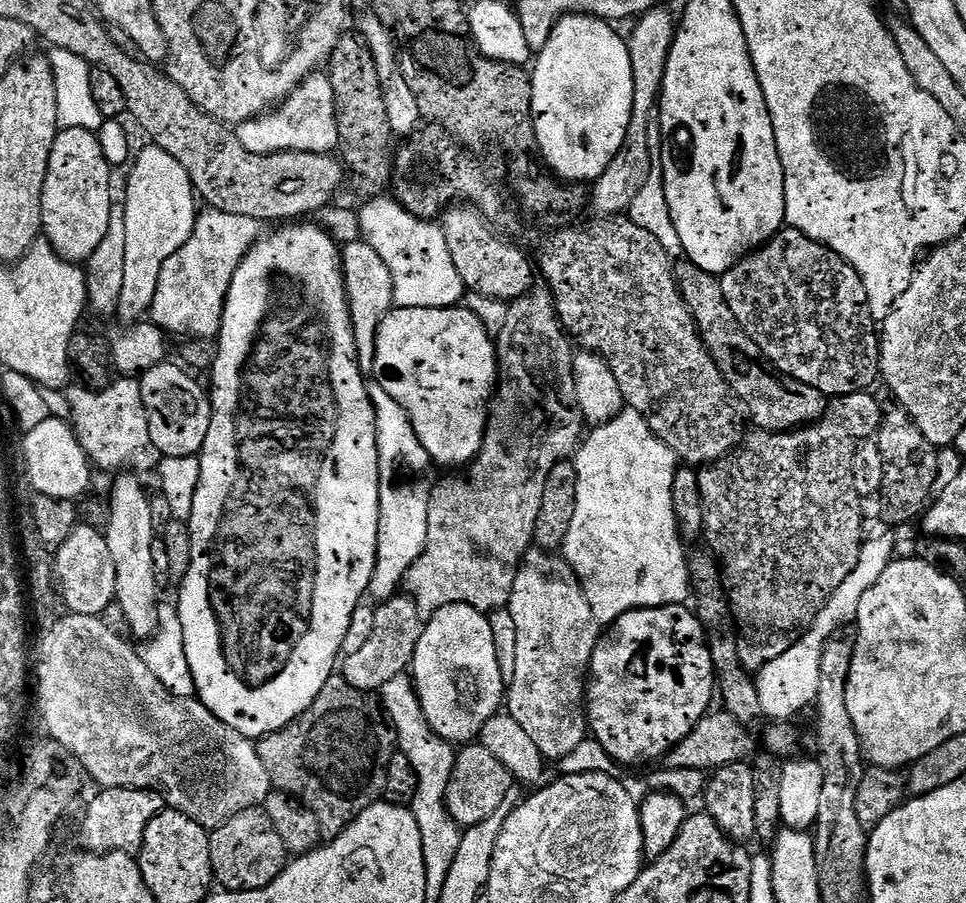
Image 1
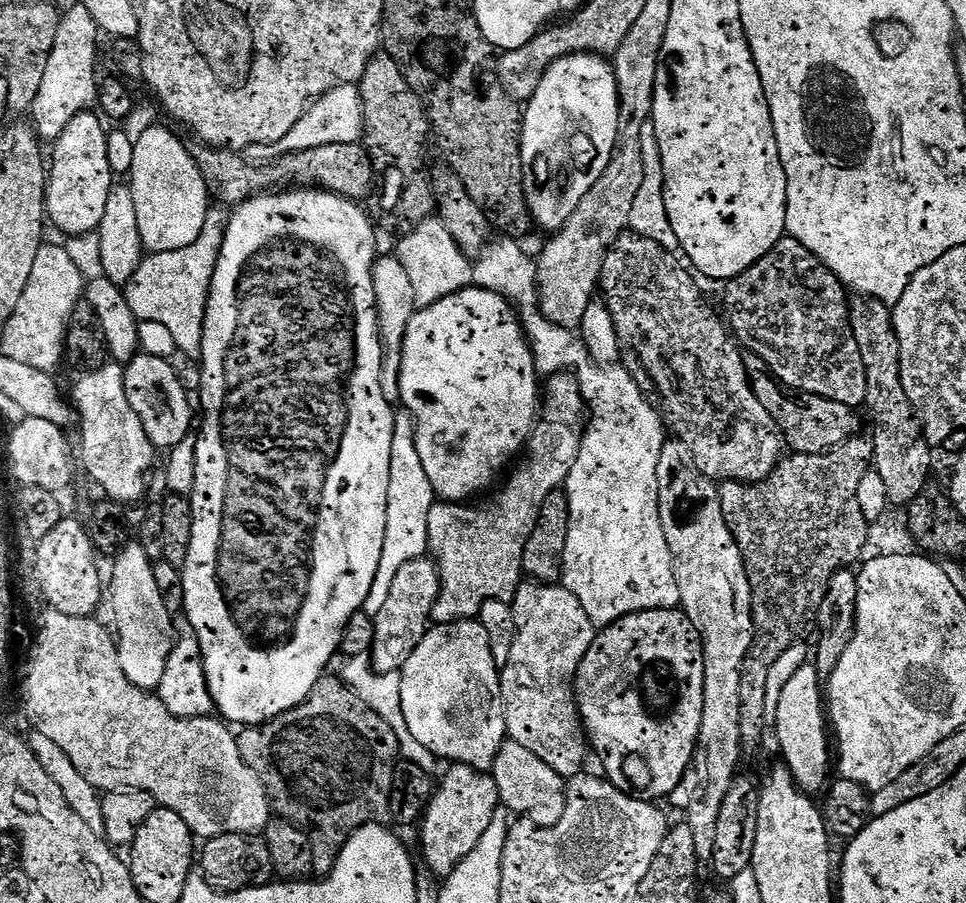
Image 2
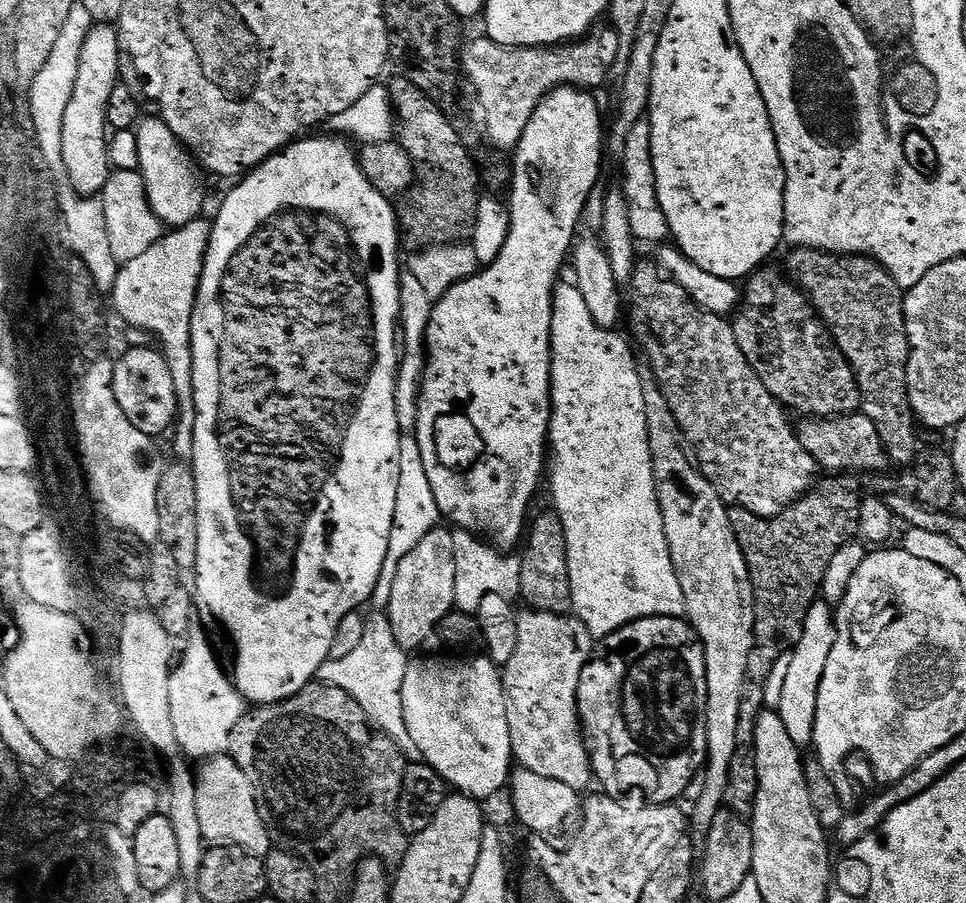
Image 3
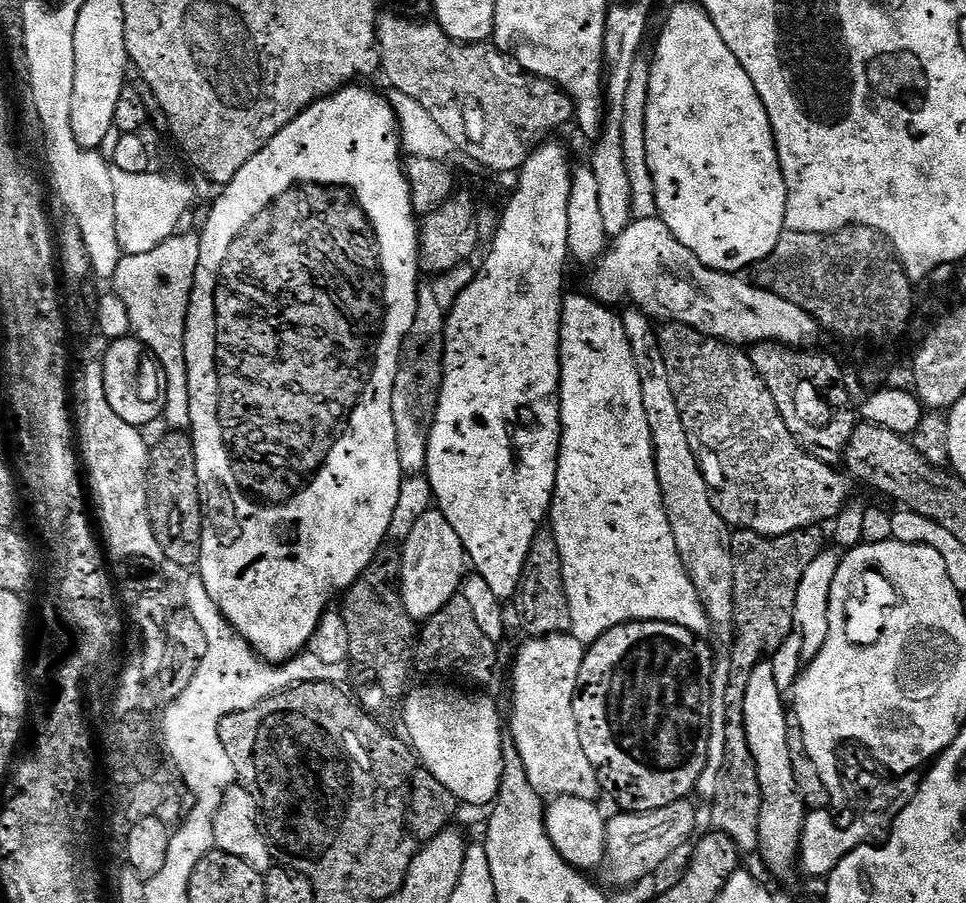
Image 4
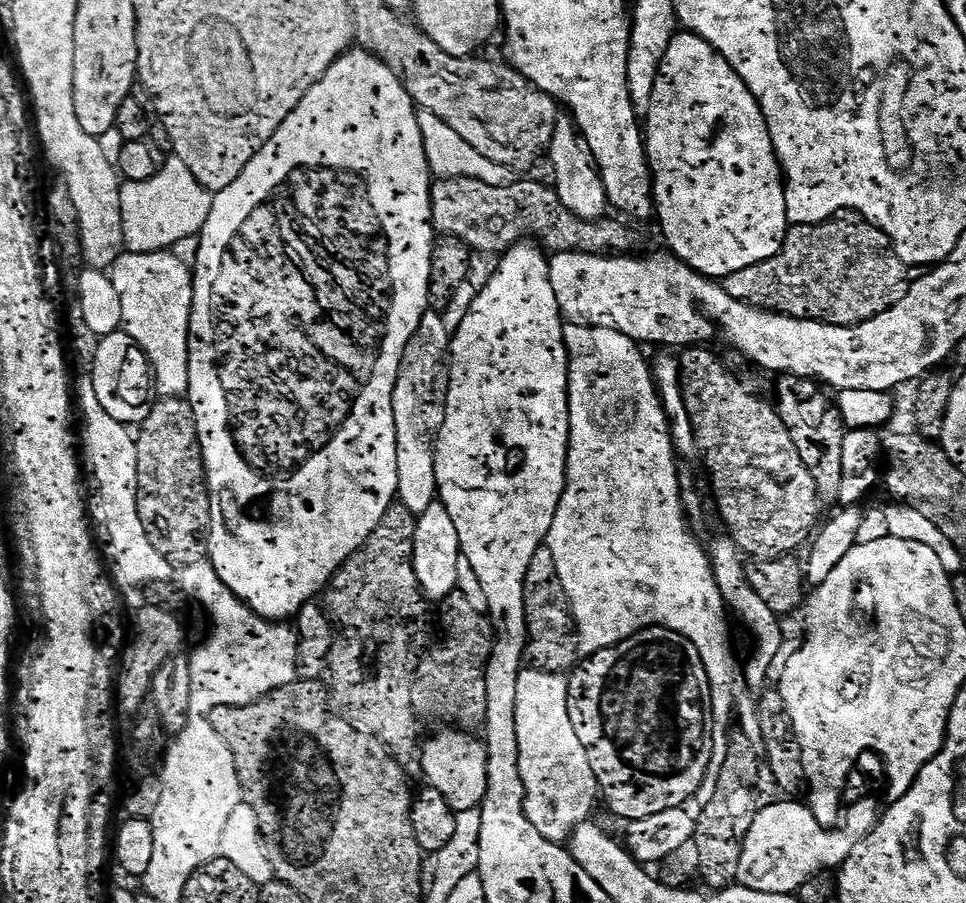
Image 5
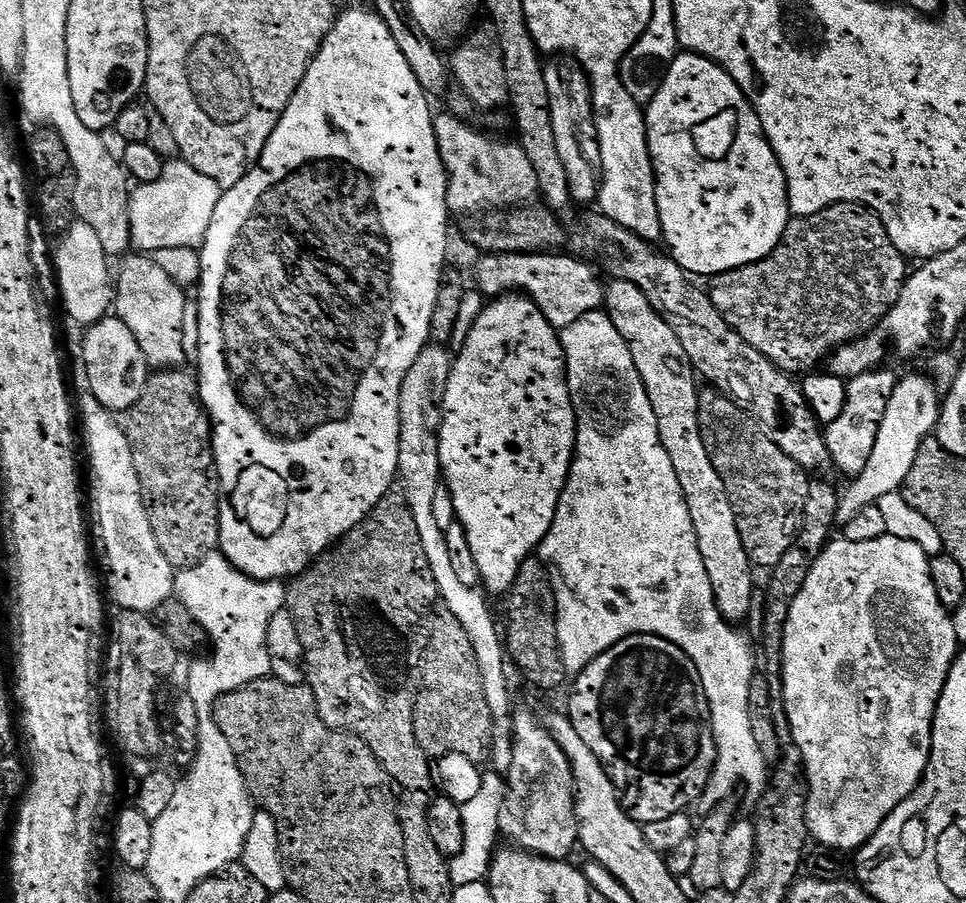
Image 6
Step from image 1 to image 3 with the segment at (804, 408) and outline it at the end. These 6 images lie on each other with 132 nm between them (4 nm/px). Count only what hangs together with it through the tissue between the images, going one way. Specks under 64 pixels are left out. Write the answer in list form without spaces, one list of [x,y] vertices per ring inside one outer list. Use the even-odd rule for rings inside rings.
[[[862,414],[850,416],[826,416],[804,418],[799,421],[798,435],[802,446],[816,460],[821,469],[829,468],[832,474],[857,474],[856,472],[880,472],[889,467],[874,422]]]

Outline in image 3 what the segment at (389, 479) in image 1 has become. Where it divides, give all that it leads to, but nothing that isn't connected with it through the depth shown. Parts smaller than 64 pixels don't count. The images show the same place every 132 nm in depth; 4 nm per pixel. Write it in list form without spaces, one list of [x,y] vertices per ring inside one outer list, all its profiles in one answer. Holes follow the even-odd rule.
[[[415,435],[400,437],[400,473],[398,474],[398,502],[394,506],[394,526],[390,530],[390,546],[386,550],[386,562],[382,562],[382,574],[370,601],[372,612],[384,612],[390,602],[390,590],[394,590],[394,574],[398,574],[398,562],[441,523],[438,502],[434,502],[434,490],[430,490],[430,478],[426,478],[426,466],[422,466],[422,450]]]

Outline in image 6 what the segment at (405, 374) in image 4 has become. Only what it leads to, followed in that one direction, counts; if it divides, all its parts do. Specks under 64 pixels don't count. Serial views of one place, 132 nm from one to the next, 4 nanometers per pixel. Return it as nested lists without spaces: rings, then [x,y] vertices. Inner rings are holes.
[[[430,342],[424,347],[422,354],[418,354],[418,358],[414,358],[414,366],[410,366],[410,374],[406,374],[406,382],[402,382],[398,480],[401,485],[404,483],[402,491],[410,506],[410,514],[414,514],[414,522],[418,525],[418,535],[422,538],[422,550],[426,550],[430,570],[434,570],[434,582],[440,591],[439,599],[442,601],[443,607],[448,608],[450,614],[454,614],[454,618],[458,618],[458,622],[462,622],[462,630],[466,630],[466,634],[470,634],[470,646],[474,646],[474,654],[478,658],[482,686],[486,690],[486,702],[490,706],[490,714],[493,721],[500,722],[504,719],[507,721],[514,712],[512,692],[508,689],[509,665],[506,663],[506,644],[502,639],[501,629],[500,632],[496,629],[496,620],[492,617],[491,606],[488,605],[490,603],[489,597],[479,587],[462,586],[462,581],[458,578],[458,573],[454,570],[454,565],[450,559],[450,546],[446,546],[444,529],[441,528],[438,518],[434,514],[434,494],[442,482],[440,455],[438,454],[440,423],[444,420],[444,395],[446,394],[446,382],[450,382],[453,359],[453,353],[445,345]]]

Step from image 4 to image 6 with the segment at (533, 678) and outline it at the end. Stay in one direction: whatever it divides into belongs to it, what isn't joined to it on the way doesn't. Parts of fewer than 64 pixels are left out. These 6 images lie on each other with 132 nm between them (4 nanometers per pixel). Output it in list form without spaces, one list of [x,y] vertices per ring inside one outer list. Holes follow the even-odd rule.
[[[532,712],[515,713],[512,724],[512,765],[506,771],[506,791],[500,829],[509,845],[550,860],[567,861],[580,835],[576,825],[576,793],[572,767],[558,742]]]

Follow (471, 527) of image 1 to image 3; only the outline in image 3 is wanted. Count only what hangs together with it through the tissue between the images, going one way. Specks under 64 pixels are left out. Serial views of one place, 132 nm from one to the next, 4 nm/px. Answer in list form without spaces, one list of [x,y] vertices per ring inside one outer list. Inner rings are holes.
[[[463,530],[453,531],[452,537],[454,538],[454,566],[456,567],[454,598],[459,611],[475,614],[478,606],[482,606],[482,598],[486,598],[486,594],[498,594],[498,598],[506,598],[513,602],[521,599],[519,555],[505,554],[501,549],[485,542],[479,535]]]

